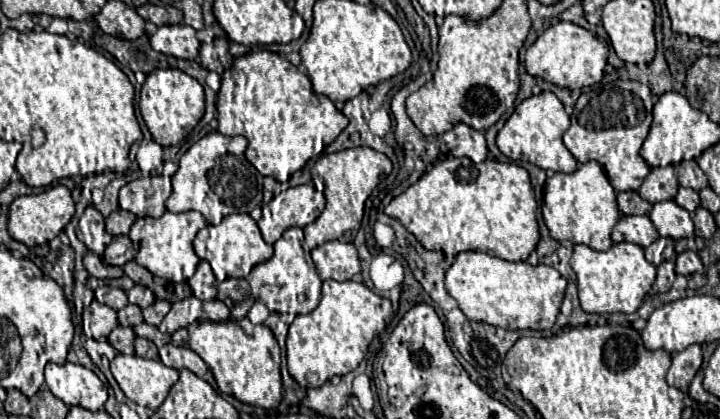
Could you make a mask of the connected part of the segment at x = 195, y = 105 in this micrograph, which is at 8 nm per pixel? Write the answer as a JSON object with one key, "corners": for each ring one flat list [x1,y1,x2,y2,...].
{"corners":[[154,69,140,91,140,113,152,137,162,147,180,143,204,115,204,89,202,85,180,69]]}

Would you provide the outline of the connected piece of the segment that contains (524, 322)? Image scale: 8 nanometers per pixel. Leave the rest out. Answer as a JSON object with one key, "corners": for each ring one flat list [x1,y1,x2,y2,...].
{"corners":[[480,251,460,253,446,271,444,285,470,321,482,321,510,331,552,329,566,291,566,279,548,265,534,267,526,261,510,263]]}

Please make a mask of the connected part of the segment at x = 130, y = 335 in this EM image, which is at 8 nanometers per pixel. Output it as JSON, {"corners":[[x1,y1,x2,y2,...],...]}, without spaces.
{"corners":[[118,325,118,327,110,333,110,337,108,337,110,345,112,345,116,351,124,353,124,355,132,355,132,353,134,353,134,339,136,339,134,329,132,329,132,327,122,327,122,325]]}

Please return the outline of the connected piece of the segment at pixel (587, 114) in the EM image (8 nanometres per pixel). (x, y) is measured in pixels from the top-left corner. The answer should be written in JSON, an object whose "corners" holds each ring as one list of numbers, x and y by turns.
{"corners":[[616,79,602,89,590,89,582,93,574,105,572,125,564,133,564,145,580,163,590,159,598,161,614,191,636,191,650,173,650,165,640,157,640,147,650,131,652,105,648,85,640,81]]}

